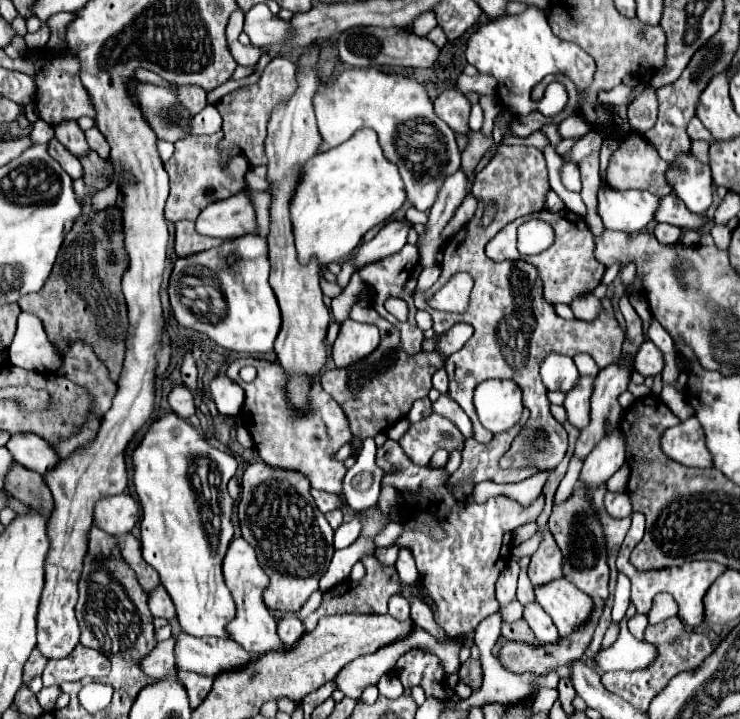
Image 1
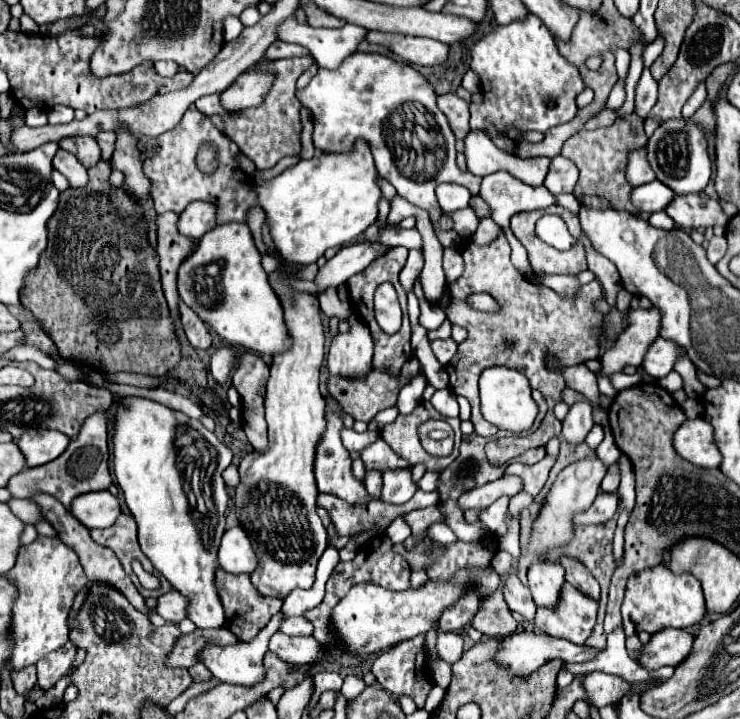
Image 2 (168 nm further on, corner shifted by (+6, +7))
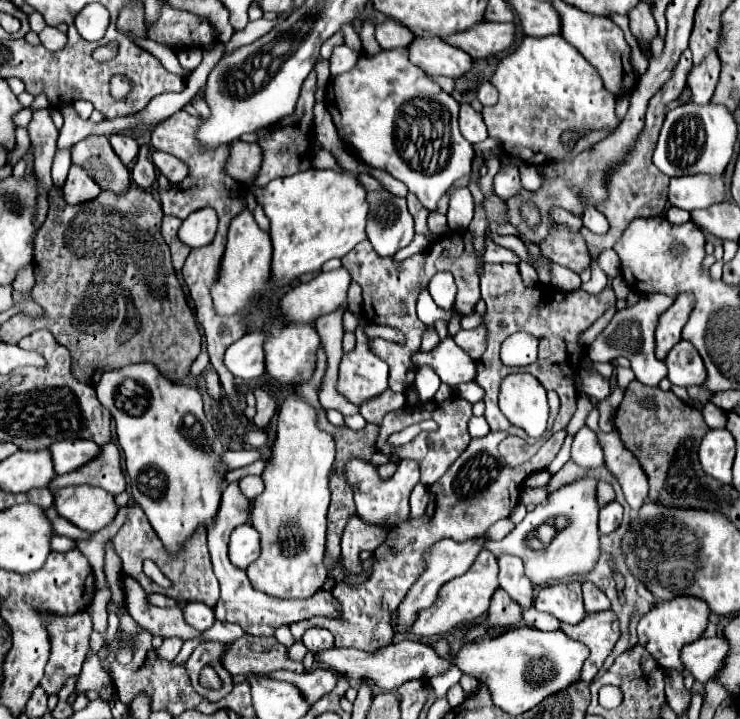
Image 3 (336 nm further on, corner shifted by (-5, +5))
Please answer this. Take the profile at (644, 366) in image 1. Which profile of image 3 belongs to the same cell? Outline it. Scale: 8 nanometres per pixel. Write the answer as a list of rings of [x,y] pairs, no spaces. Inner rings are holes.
[[[681,340],[665,358],[665,364],[669,368],[667,378],[675,386],[701,386],[707,378],[707,370],[703,366],[703,360],[699,352],[685,340]]]

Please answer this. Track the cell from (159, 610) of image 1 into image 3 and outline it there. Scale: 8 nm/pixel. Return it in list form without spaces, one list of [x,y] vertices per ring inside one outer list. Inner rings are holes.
[[[189,602],[187,608],[183,610],[183,614],[185,614],[187,624],[191,624],[199,632],[209,630],[213,626],[213,622],[215,622],[213,610],[203,602]]]

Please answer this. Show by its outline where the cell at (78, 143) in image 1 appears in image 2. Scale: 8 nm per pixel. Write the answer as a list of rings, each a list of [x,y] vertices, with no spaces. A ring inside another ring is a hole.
[[[72,136],[72,138],[62,138],[58,144],[60,144],[62,150],[68,150],[68,152],[76,154],[76,158],[86,168],[92,168],[92,164],[96,164],[96,160],[100,160],[100,148],[98,148],[94,138]]]

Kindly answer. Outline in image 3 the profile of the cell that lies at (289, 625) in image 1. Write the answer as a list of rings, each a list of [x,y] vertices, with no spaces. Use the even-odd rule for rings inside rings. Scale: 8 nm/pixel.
[[[311,628],[303,636],[303,644],[311,652],[325,652],[333,648],[333,634],[327,628]]]

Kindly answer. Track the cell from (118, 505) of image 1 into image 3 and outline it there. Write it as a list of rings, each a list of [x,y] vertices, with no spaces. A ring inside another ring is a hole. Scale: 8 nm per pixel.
[[[67,486],[63,490],[55,490],[53,504],[61,518],[87,532],[105,528],[119,510],[113,496],[95,486]]]

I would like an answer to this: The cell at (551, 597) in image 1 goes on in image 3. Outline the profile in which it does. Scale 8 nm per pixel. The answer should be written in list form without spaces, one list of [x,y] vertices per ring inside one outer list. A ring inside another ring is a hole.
[[[611,610],[603,614],[587,614],[585,620],[575,626],[561,624],[561,630],[591,650],[591,656],[583,666],[583,682],[591,682],[595,678],[621,636],[619,620],[615,618],[615,614],[611,614]]]

